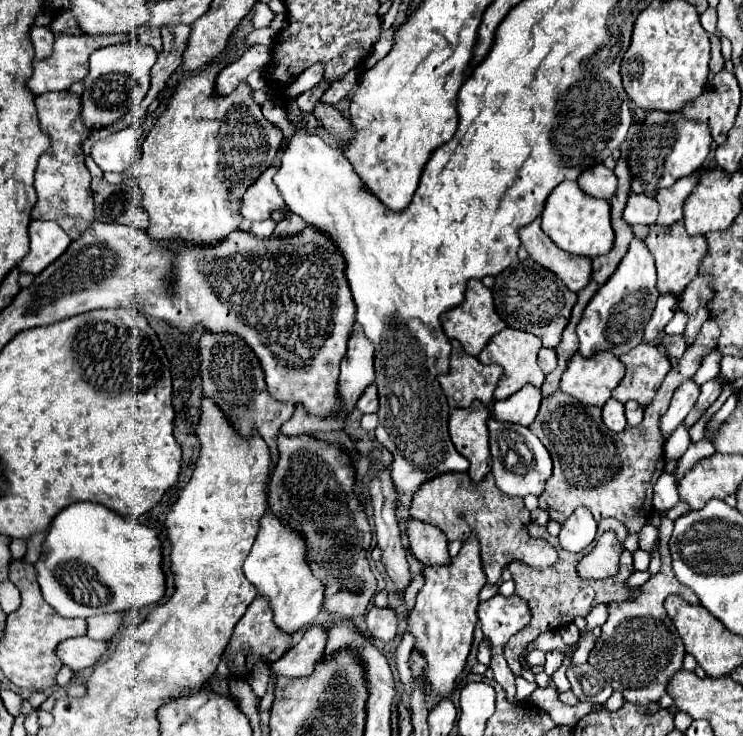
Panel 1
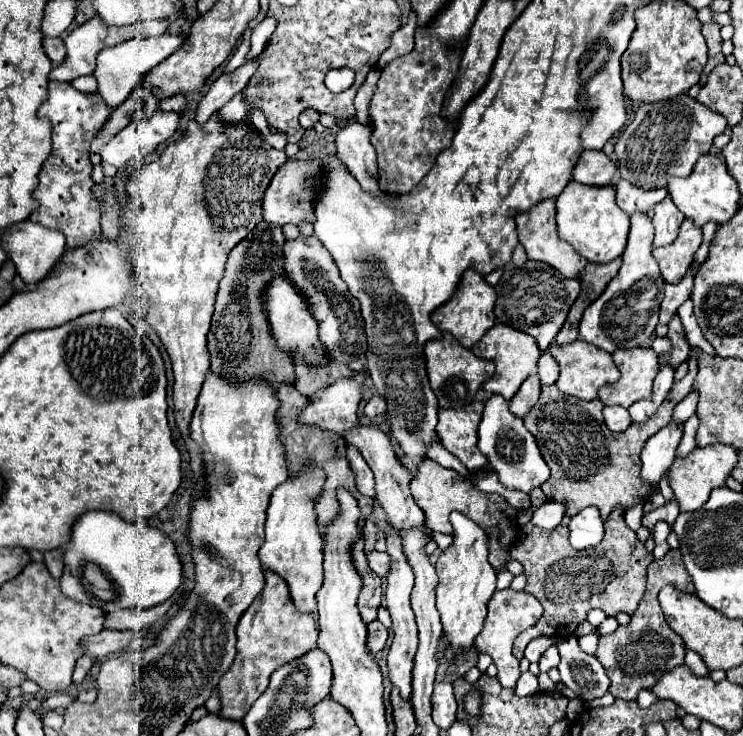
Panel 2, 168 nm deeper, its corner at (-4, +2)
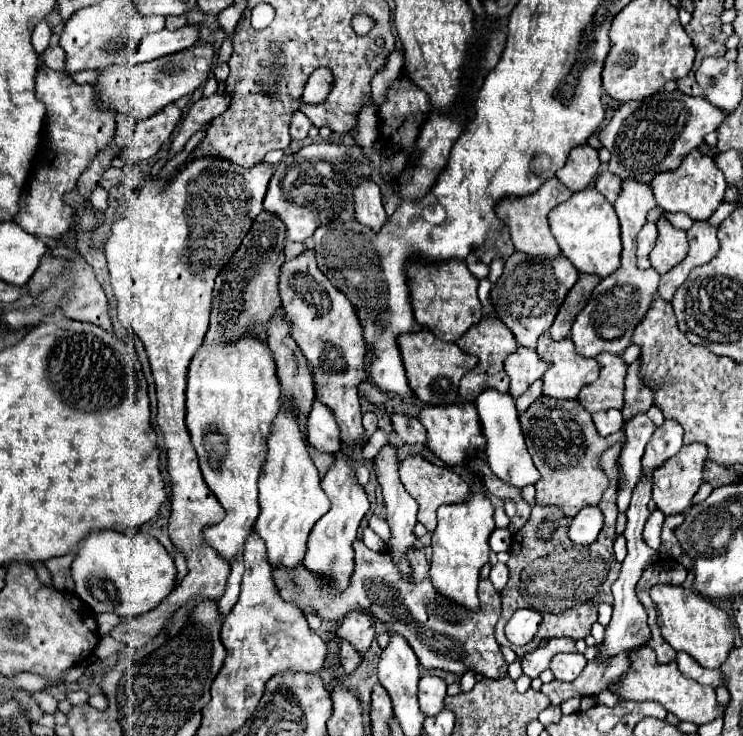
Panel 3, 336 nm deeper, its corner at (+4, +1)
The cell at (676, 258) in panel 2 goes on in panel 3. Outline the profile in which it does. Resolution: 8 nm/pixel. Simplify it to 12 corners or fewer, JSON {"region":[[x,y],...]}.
{"region":[[659,219],[649,259],[663,275],[685,259],[685,231]]}

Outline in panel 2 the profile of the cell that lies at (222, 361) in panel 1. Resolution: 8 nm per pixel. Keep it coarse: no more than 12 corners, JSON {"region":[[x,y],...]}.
{"region":[[259,222],[227,260],[207,336],[233,384],[295,382],[269,332],[265,284],[281,226]]}

